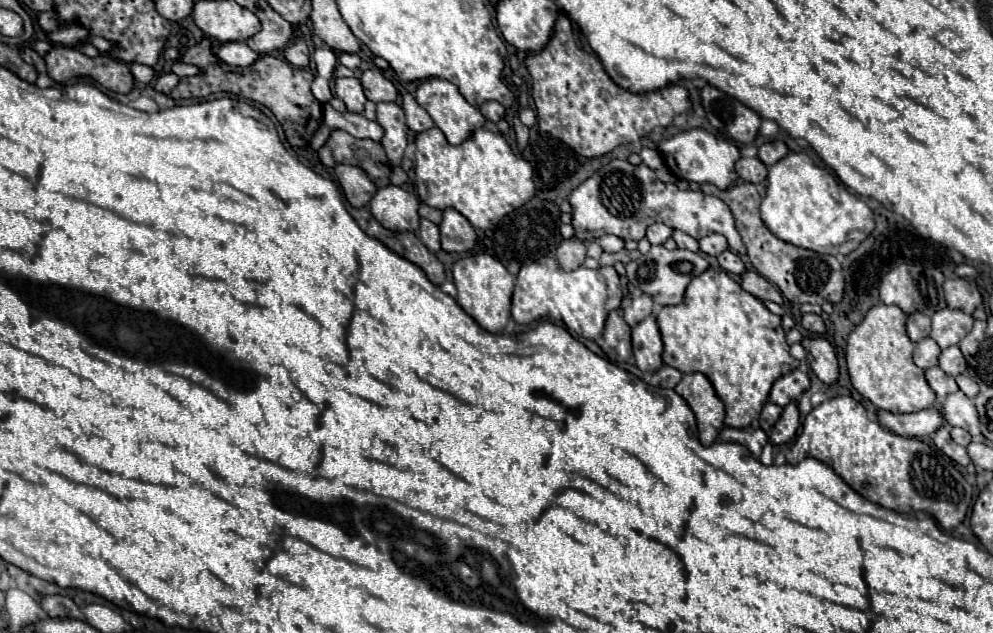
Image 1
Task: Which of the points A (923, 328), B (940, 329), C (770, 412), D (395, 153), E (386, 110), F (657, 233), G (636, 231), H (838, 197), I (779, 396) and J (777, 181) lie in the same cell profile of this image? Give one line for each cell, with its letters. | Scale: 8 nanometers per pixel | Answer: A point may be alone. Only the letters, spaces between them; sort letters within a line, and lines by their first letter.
A
B
C
D E
F
G
H J
I

